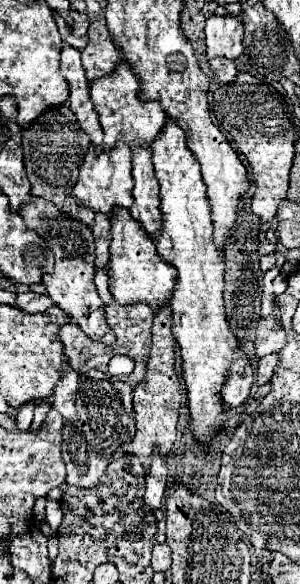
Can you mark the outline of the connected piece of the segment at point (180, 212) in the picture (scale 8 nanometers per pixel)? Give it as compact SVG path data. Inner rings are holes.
M165 120L159 136L151 144L155 176L161 188L161 228L151 236L159 256L177 268L177 282L171 296L173 308L173 338L177 340L183 356L183 378L189 396L191 430L197 440L207 440L221 428L223 400L221 386L225 384L231 366L247 358L231 334L225 320L223 306L223 254L213 242L211 208L207 188L199 172L197 158L189 152L185 132L171 120Z

